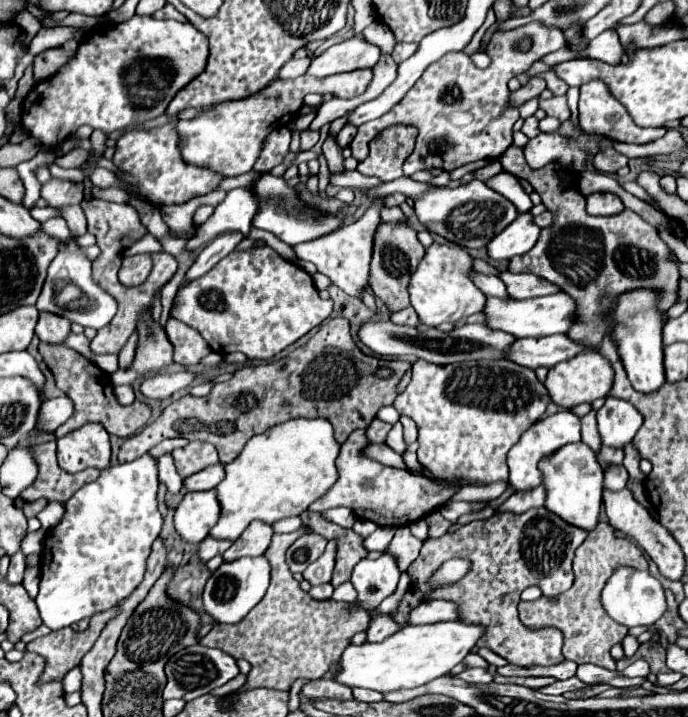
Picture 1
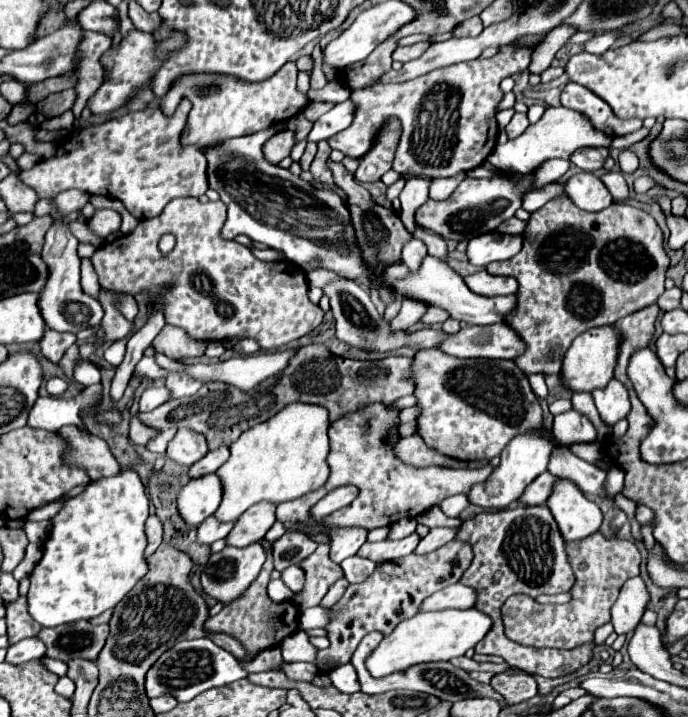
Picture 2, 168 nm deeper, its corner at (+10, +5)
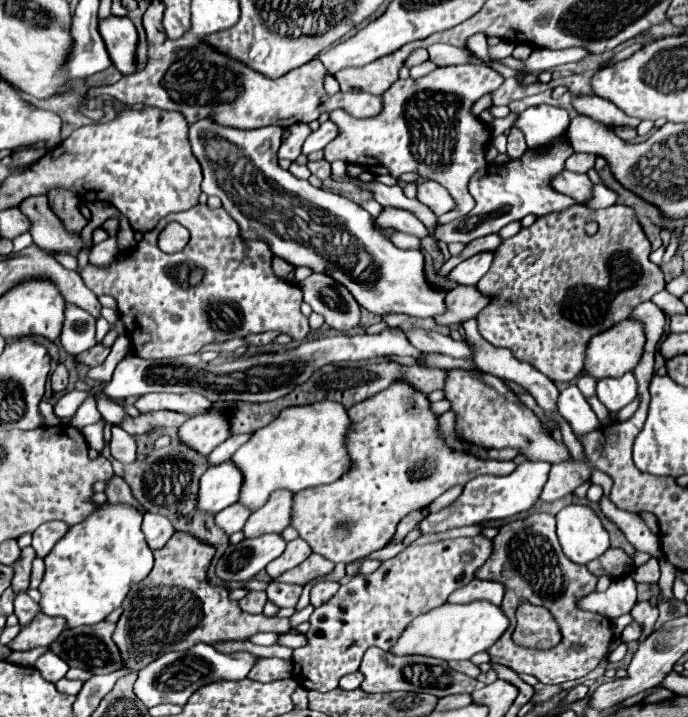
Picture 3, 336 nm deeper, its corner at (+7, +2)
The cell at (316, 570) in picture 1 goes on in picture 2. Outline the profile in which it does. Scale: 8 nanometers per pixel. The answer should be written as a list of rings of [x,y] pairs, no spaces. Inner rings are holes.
[[[289,566],[283,572],[283,582],[293,590],[299,592],[305,586],[305,570],[301,570],[301,566]]]

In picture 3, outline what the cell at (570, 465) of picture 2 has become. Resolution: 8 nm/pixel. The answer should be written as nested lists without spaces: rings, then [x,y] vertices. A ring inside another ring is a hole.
[[[450,371],[446,379],[446,397],[452,401],[452,409],[456,411],[458,435],[468,443],[486,449],[516,447],[532,461],[560,463],[570,457],[568,447],[564,443],[556,443],[548,433],[544,433],[540,419],[516,399],[502,379],[490,373],[478,375],[476,371]]]

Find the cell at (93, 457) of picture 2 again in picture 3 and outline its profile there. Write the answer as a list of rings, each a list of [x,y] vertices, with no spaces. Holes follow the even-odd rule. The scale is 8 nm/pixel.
[[[112,477],[110,479],[106,495],[108,495],[108,503],[114,503],[114,505],[118,505],[118,503],[132,505],[134,509],[140,509],[140,513],[144,513],[144,507],[134,499],[130,487],[126,485],[126,481],[122,477]]]

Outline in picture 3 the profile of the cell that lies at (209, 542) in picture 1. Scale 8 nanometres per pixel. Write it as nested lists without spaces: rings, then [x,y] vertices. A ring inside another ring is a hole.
[[[236,503],[236,505],[230,505],[228,509],[224,509],[224,513],[216,513],[216,523],[228,535],[232,535],[232,533],[236,533],[236,531],[240,531],[244,527],[244,523],[250,517],[250,513],[252,511],[248,511],[248,507]]]

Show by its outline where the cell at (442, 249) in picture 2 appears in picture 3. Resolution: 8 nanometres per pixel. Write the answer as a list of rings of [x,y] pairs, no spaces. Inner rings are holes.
[[[384,207],[384,211],[378,215],[378,225],[384,229],[396,229],[396,231],[404,231],[404,233],[412,233],[418,239],[424,239],[428,235],[426,227],[422,225],[422,221],[412,215],[406,209],[396,209],[396,207]]]

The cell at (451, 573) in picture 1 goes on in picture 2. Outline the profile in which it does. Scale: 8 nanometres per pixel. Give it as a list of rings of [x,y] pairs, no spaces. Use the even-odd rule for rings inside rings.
[[[451,540],[431,554],[425,556],[409,554],[405,558],[389,560],[383,566],[377,566],[377,570],[363,584],[351,584],[345,596],[333,606],[333,618],[325,628],[329,632],[327,638],[331,640],[331,646],[327,650],[319,650],[315,664],[321,666],[321,662],[325,660],[347,664],[365,634],[373,630],[379,630],[385,636],[391,634],[401,620],[407,620],[417,614],[417,608],[427,596],[435,594],[437,590],[449,584],[459,582],[463,572],[469,568],[471,560],[473,560],[471,546],[465,542]]]

